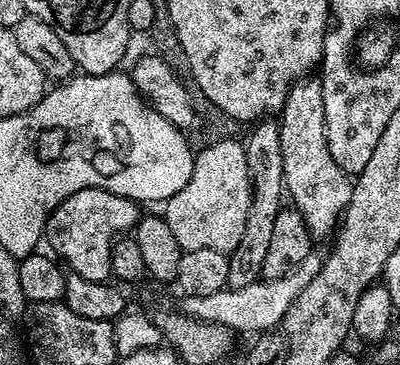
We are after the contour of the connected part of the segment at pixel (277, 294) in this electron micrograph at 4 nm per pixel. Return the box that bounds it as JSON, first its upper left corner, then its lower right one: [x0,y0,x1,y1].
[178,252,321,335]

